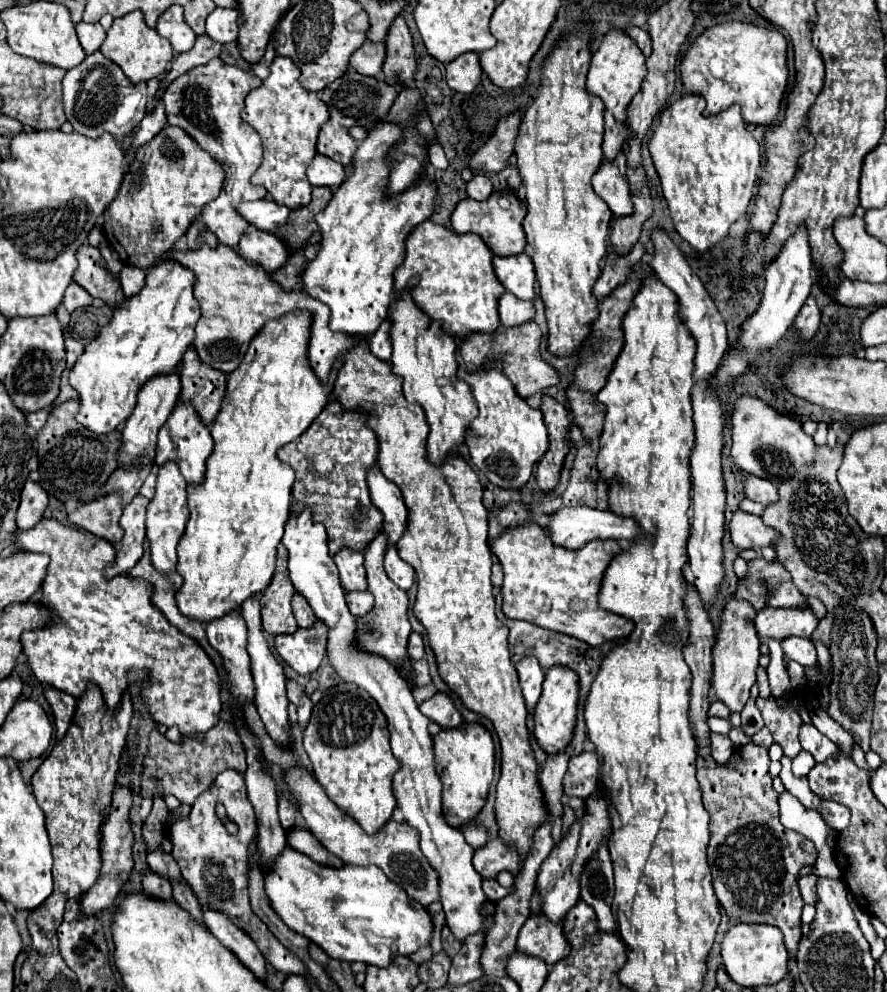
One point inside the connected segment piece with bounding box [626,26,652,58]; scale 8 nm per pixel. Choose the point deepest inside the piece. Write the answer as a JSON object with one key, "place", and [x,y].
{"place":[641,37]}

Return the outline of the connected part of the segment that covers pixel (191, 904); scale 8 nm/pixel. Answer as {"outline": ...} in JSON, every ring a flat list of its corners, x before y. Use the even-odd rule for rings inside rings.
{"outline":[[172,882,172,888,174,888,174,900,176,900,176,904,182,908,182,910,186,910,194,920,198,920,200,924,204,924,204,920,202,920,202,910,200,910,200,904,198,904,198,900,192,896,192,890,190,890,190,886,184,882,184,884,174,884]]}

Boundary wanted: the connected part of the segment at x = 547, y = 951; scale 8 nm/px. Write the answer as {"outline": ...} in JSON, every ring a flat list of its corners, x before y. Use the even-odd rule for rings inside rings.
{"outline":[[544,914,530,916,518,934,516,950,526,956,536,956,548,966,570,954,570,944,564,938,562,922,550,922]]}

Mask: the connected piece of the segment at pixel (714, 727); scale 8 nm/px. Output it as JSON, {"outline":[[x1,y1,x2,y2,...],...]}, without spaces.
{"outline":[[709,717,708,726,710,726,710,730,716,732,716,734,728,734,728,730,730,730,730,722,718,717]]}

